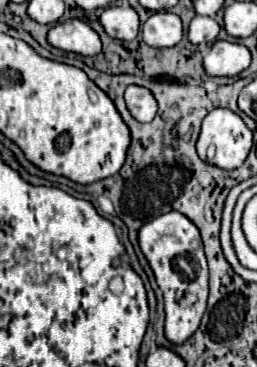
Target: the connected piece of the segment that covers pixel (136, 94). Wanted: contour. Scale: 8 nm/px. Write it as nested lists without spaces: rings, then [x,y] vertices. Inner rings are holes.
[[[141,85],[127,87],[125,103],[127,103],[131,115],[141,123],[149,123],[157,115],[157,99],[153,97],[153,93],[149,89],[145,89]]]

